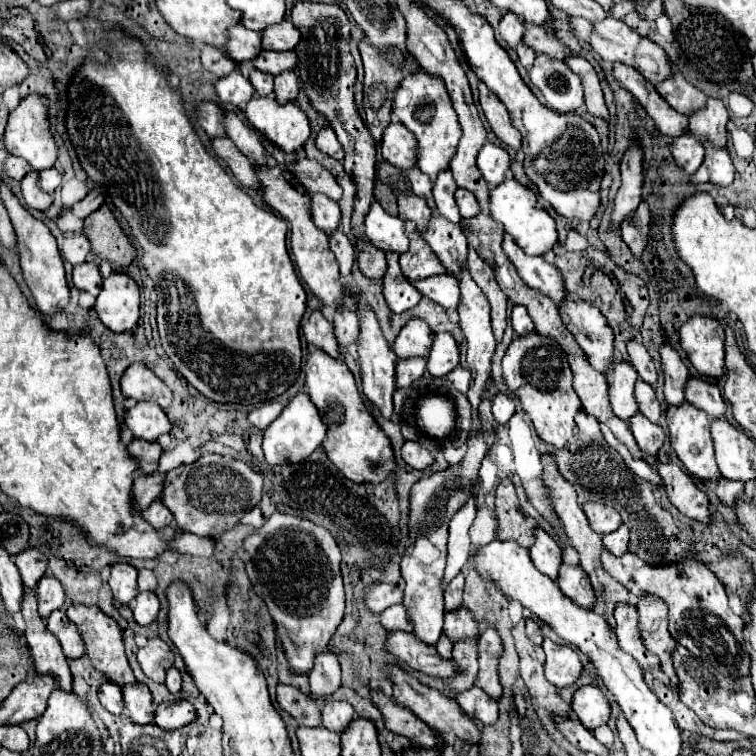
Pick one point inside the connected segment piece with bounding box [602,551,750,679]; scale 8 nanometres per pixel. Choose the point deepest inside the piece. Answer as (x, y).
(700, 618)

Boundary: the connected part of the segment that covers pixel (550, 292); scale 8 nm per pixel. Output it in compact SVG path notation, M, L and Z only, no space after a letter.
M504 233L502 249L510 257L510 261L516 265L520 277L530 287L542 291L554 303L562 303L564 301L566 293L564 293L562 277L560 277L560 273L558 273L558 269L554 265L546 263L544 257L530 257L530 255L522 253L522 249L518 249L518 245L514 243L514 239L508 233Z

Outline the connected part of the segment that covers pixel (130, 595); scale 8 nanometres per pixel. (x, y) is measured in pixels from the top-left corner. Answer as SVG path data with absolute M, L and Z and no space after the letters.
M128 563L112 565L112 573L110 573L110 579L108 579L108 585L110 585L112 593L114 593L114 599L118 599L120 603L128 605L138 595L136 577L138 577L136 567L132 567Z

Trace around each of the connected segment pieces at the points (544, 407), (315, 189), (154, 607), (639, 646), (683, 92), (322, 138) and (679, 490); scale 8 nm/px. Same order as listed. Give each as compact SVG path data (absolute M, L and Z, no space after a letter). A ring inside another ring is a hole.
M514 305L512 309L512 327L516 335L526 335L526 337L516 337L504 359L502 359L502 371L508 389L516 393L520 399L524 411L530 415L536 433L546 441L556 447L564 447L570 437L574 435L574 415L580 411L580 399L576 391L572 389L572 371L568 365L568 357L554 341L552 337L544 337L534 331L534 323L522 305ZM532 331L532 333L530 333Z
M288 153L286 167L288 167L288 171L292 171L298 177L298 181L302 181L302 185L306 187L308 193L322 193L322 195L330 197L332 201L340 201L342 187L336 183L334 175L330 171L326 171L318 161L312 161L298 153Z
M146 591L146 593L140 593L134 601L134 619L138 625L150 625L158 611L160 611L160 601L158 597L152 593L152 591Z
M632 603L618 605L618 609L614 611L614 617L616 617L616 635L618 635L620 649L630 653L640 663L640 667L660 665L658 657L654 657L654 653L650 653L642 641L642 633L638 629L636 605Z
M674 67L674 77L666 79L664 83L658 83L658 93L680 113L692 113L702 109L706 105L706 95L698 91L694 85L690 85L682 73Z
M322 127L322 129L318 131L318 135L316 135L316 145L318 145L318 149L320 149L322 153L328 153L330 157L334 157L334 159L338 159L338 161L344 159L344 149L342 149L342 145L338 143L336 133L334 133L330 127Z
M662 463L658 465L658 473L662 477L668 501L686 517L710 525L712 513L710 513L710 499L704 491L700 491L692 477L684 473L674 463Z

